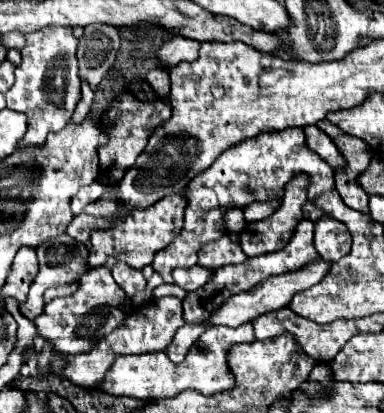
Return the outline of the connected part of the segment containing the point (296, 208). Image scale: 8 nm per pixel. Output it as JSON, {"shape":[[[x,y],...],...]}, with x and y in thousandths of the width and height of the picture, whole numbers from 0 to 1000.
{"shape":[[[794,416],[768,421],[768,431],[758,431],[753,446],[742,446],[742,479],[737,479],[737,504],[727,504],[706,528],[674,533],[669,542],[643,542],[638,557],[622,567],[622,586],[633,610],[643,610],[643,620],[674,620],[674,615],[695,615],[695,610],[721,610],[732,605],[747,581],[758,581],[768,547],[779,542],[779,533],[789,528],[789,494],[799,489],[799,450],[805,450],[805,426]]]}

